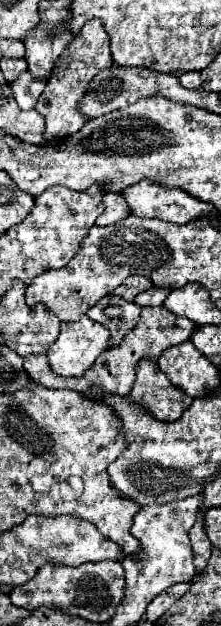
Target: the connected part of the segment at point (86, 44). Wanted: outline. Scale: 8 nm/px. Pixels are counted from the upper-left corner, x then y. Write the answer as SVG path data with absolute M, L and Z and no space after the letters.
M98 19L88 21L82 27L80 35L66 47L66 51L56 61L52 77L48 79L46 89L38 97L38 103L34 107L46 119L46 131L44 131L46 139L66 137L80 131L80 127L88 121L86 115L80 115L80 99L84 99L84 89L88 87L88 83L94 79L98 71L110 67L112 63L114 61L110 55L110 43L108 43L108 35L104 27L100 25Z

